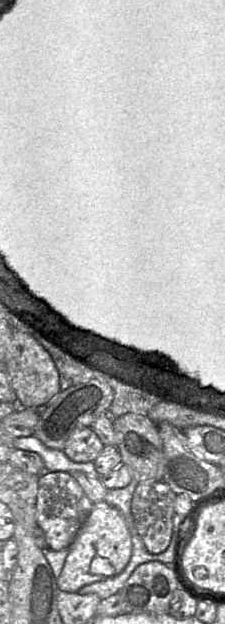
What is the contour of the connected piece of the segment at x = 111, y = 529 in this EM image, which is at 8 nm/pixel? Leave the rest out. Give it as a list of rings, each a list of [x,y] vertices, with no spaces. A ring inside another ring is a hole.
[[[105,500],[93,504],[68,551],[62,572],[57,578],[57,586],[61,591],[78,593],[83,586],[120,574],[132,554],[132,537],[125,518]]]

